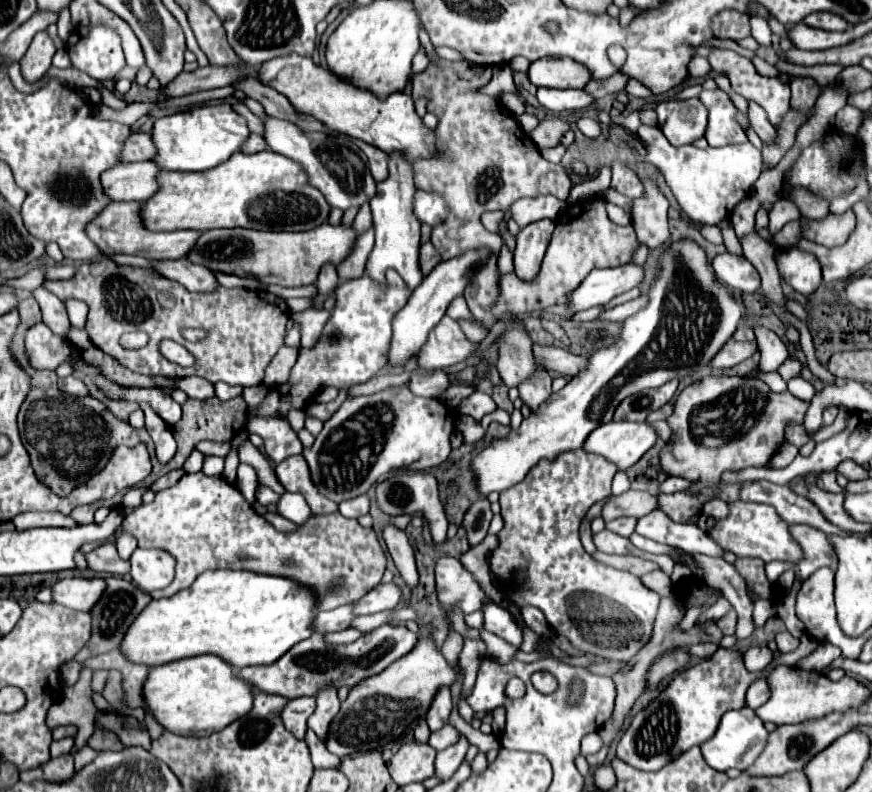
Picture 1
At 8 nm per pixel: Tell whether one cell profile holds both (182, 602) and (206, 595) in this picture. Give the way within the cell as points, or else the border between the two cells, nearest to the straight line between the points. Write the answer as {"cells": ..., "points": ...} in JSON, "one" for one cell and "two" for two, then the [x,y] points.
{"cells":"one","points":[[194,597]]}

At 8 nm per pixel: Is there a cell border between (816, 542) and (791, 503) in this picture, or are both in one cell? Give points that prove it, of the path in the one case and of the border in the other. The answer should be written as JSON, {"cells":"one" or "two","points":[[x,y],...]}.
{"cells":"two","points":[[789,525],[811,526],[829,535]]}

